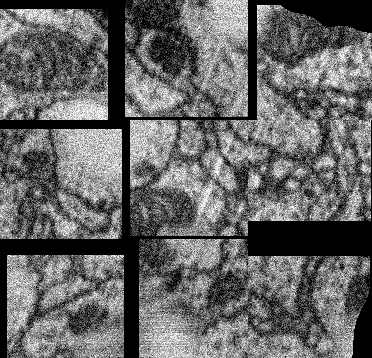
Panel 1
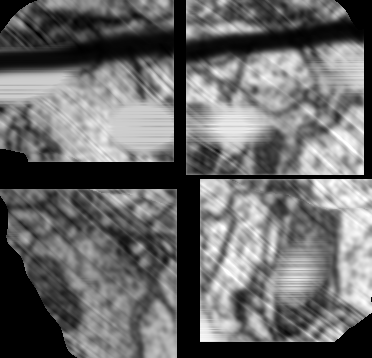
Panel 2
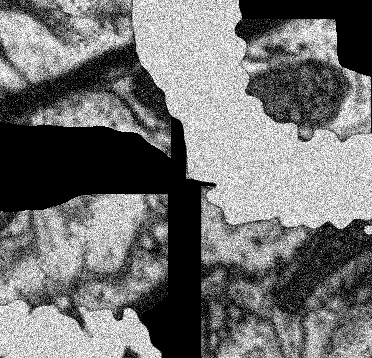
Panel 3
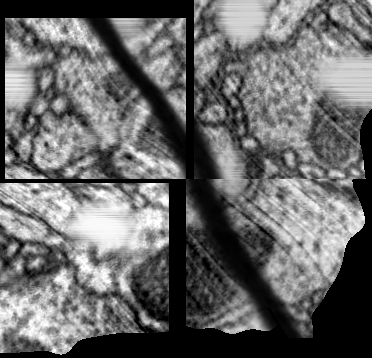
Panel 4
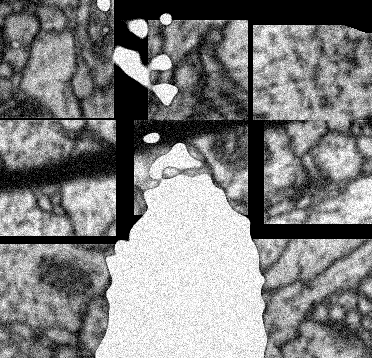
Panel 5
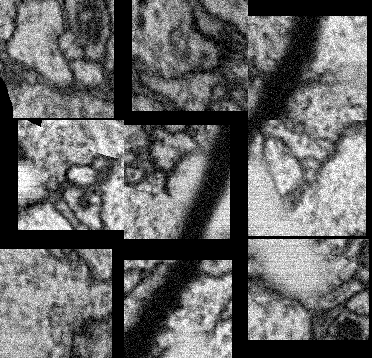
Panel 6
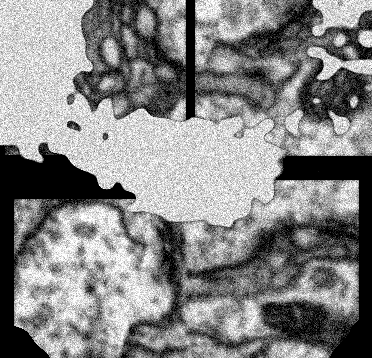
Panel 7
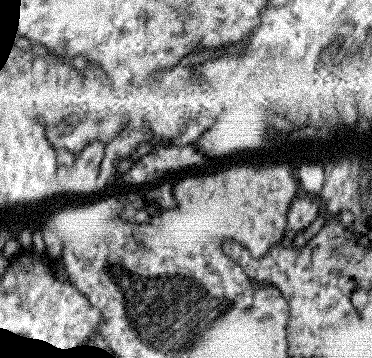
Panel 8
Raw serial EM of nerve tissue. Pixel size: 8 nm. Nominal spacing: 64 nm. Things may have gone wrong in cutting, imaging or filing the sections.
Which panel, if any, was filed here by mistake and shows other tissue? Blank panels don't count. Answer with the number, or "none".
7

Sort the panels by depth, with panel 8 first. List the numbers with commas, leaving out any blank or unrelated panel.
8, 6, 5, 4, 3, 2, 1

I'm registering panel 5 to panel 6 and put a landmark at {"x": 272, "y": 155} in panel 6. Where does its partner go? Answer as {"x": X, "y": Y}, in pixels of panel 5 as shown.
{"x": 330, "y": 151}

